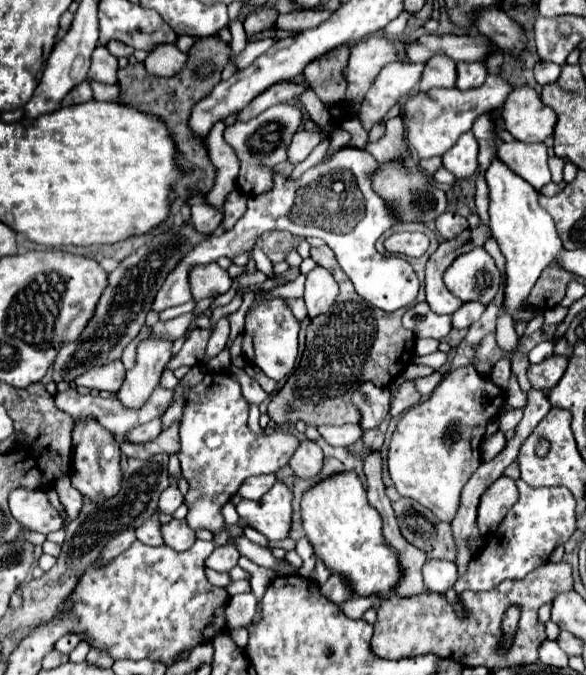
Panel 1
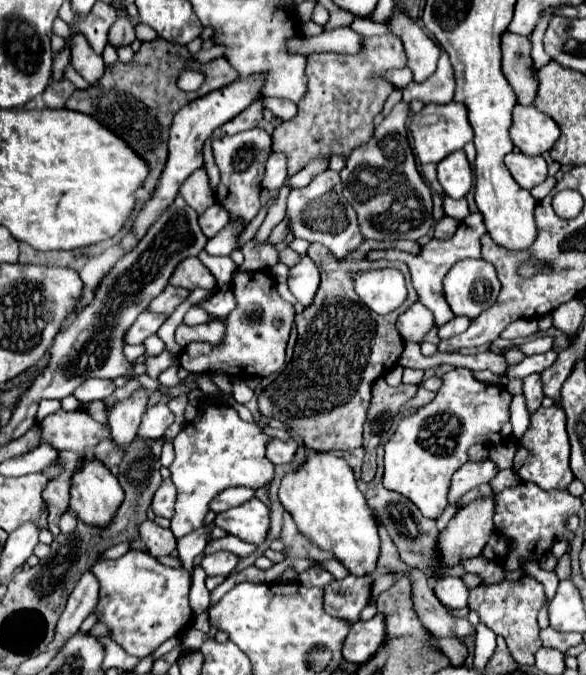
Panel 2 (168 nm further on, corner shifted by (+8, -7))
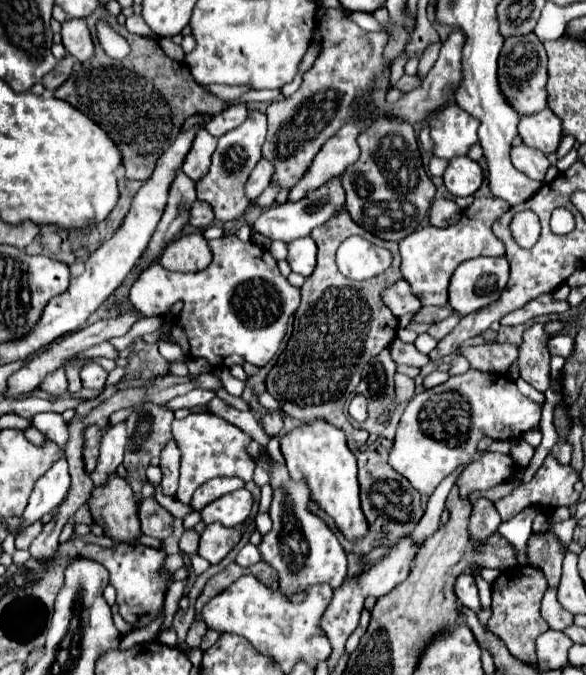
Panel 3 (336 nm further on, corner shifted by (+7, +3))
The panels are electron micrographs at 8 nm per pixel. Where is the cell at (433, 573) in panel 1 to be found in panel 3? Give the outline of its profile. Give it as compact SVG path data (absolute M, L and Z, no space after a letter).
M460 574L454 582L454 594L458 598L458 602L474 612L480 610L480 600L478 600L478 588L474 584L474 576L472 574Z

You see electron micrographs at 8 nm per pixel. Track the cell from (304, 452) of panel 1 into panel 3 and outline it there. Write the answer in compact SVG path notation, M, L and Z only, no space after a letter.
M266 414L262 418L262 428L266 430L266 434L272 438L272 436L280 436L282 430L284 430L284 422L282 422L282 416L280 414Z

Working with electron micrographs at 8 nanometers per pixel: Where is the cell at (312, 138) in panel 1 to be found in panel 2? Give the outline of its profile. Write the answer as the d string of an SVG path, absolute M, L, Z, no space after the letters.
M271 154L265 164L265 176L261 180L261 188L273 192L273 190L279 190L285 180L287 180L285 158L281 154Z

